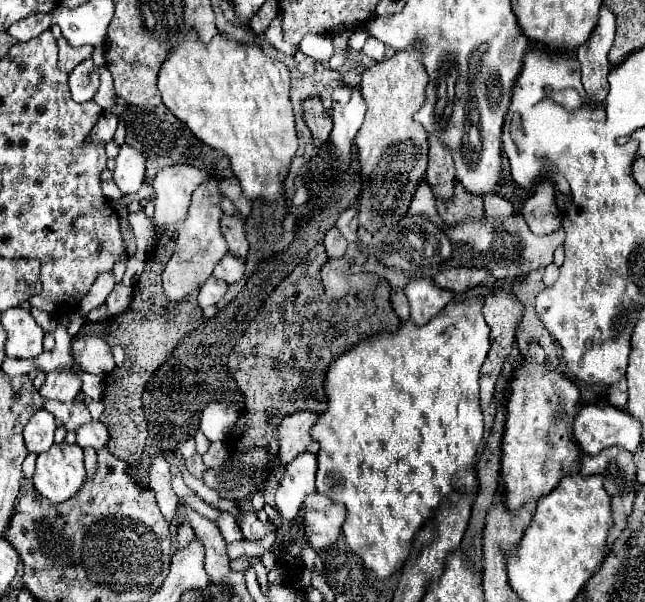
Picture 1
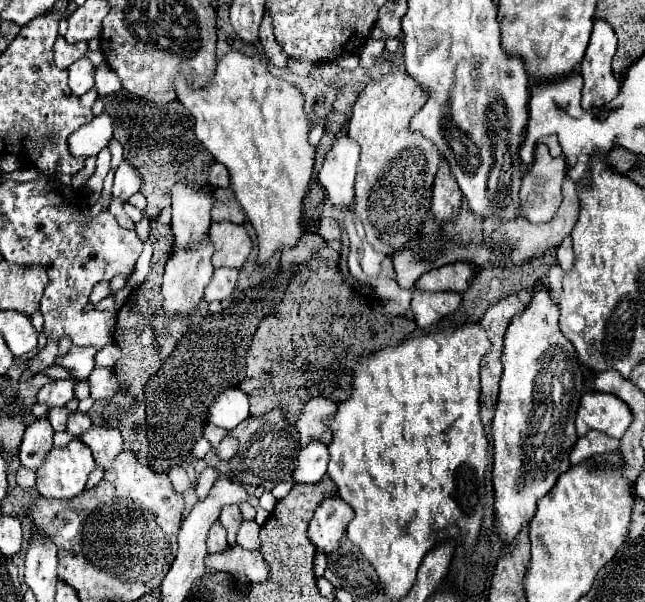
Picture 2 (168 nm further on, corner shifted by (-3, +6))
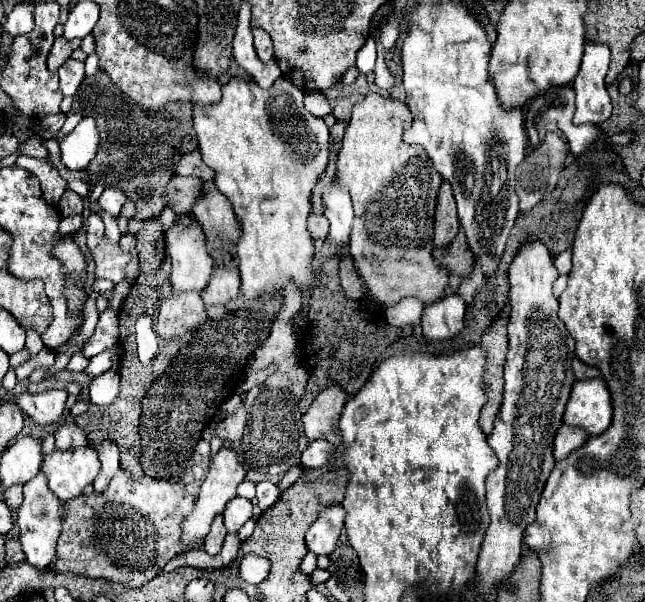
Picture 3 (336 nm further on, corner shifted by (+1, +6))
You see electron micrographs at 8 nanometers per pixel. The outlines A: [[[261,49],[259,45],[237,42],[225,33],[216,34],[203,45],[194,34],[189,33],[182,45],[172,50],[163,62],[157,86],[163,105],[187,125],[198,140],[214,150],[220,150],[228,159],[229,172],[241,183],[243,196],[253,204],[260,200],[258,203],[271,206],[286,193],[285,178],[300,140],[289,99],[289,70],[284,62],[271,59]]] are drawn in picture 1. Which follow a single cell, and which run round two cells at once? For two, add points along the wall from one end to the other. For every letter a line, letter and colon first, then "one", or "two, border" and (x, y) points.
A: one

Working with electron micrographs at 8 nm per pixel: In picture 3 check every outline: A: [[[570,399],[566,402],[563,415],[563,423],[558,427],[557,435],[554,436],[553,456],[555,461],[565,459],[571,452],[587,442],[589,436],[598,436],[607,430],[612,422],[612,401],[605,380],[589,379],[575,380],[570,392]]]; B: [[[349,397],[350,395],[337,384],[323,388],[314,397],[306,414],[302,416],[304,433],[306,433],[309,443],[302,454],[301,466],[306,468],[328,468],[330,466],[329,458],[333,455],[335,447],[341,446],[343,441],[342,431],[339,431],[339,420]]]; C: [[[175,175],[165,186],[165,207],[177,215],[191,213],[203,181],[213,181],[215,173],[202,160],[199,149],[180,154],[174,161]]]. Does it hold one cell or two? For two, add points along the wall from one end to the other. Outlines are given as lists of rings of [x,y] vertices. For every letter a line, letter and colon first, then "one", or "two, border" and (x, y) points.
A: two, border (563, 423), (578, 425), (589, 435)
B: two, border (309, 441), (322, 438), (329, 441), (334, 447)
C: two, border (175, 175), (195, 176), (203, 180)

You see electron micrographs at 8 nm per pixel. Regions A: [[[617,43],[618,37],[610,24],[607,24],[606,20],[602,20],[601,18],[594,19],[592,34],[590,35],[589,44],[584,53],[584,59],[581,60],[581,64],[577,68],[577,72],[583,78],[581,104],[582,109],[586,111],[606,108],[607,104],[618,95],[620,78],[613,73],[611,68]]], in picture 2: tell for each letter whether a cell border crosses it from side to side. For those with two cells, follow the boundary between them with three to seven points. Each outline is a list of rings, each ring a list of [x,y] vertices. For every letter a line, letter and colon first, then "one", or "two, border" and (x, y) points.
A: one

